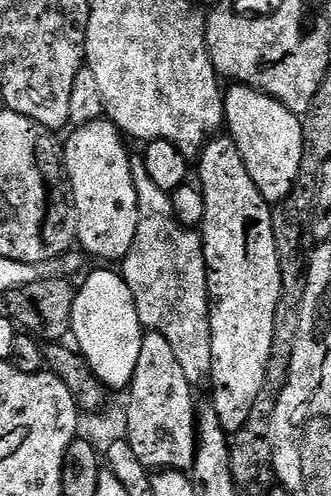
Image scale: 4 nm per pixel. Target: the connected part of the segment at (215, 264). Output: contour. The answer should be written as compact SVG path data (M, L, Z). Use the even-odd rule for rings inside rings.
M219 134L202 148L196 160L196 175L197 171L196 183L204 201L200 234L206 258L206 280L210 290L212 365L208 384L214 390L212 406L220 417L220 425L227 435L233 437L237 431L244 429L244 421L248 421L248 413L252 413L252 405L256 405L256 397L260 397L260 389L264 389L268 357L272 353L276 313L282 296L274 213L271 204L266 202L260 189L252 181L244 157L240 157L240 149L229 134Z

